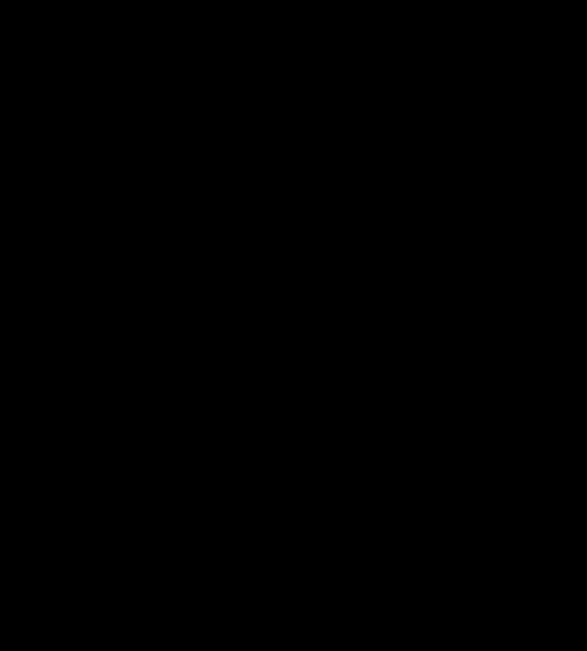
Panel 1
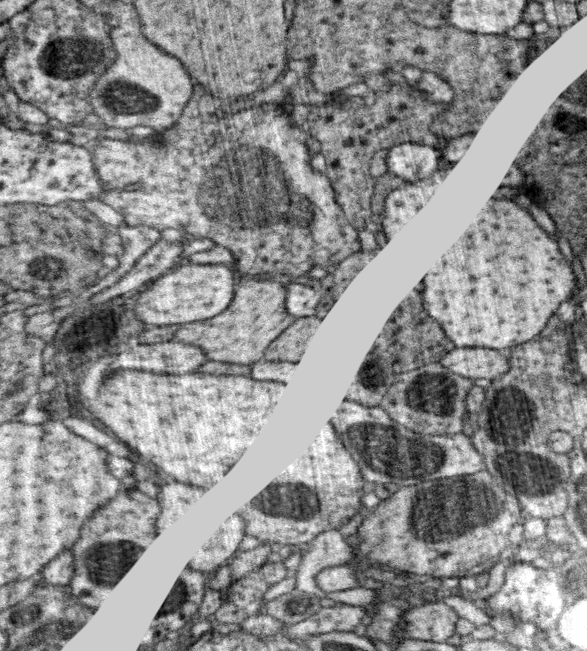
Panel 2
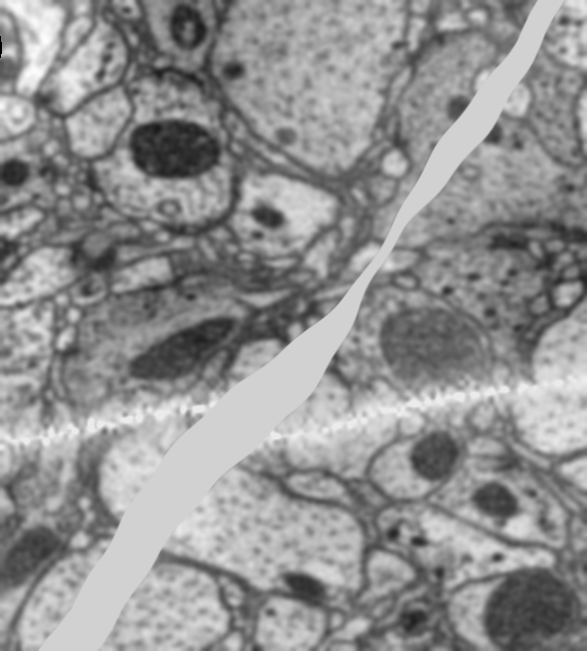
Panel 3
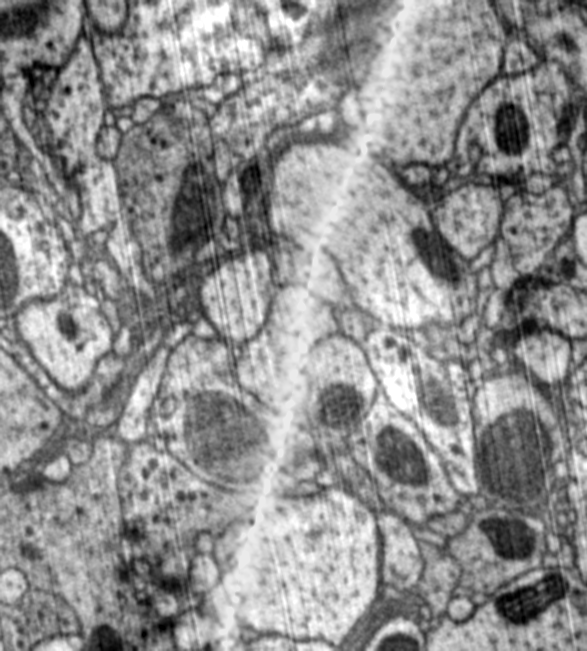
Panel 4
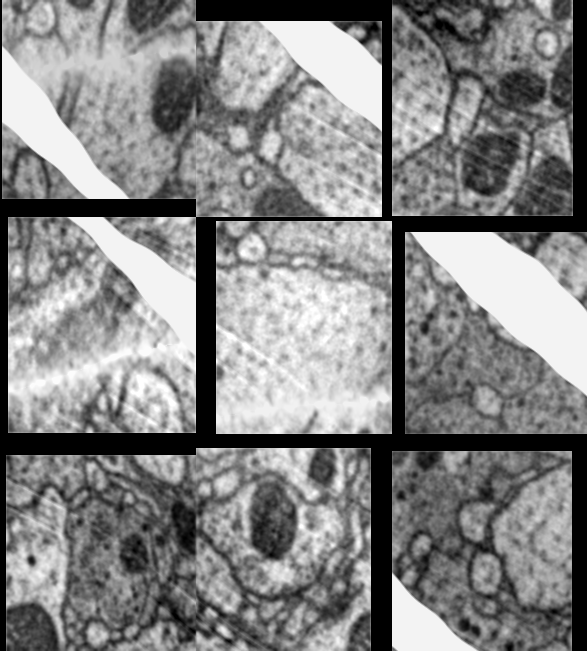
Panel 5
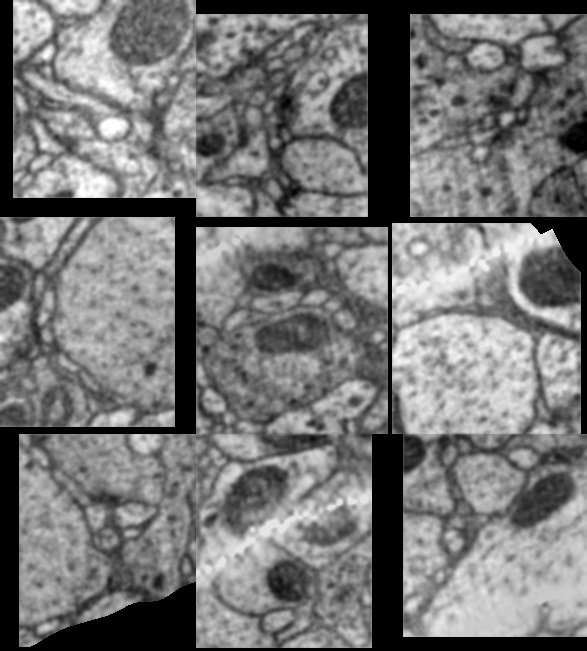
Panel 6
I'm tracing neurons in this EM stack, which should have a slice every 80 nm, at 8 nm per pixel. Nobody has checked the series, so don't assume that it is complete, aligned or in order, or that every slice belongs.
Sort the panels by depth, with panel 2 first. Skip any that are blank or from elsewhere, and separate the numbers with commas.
2, 5, 6, 4, 3

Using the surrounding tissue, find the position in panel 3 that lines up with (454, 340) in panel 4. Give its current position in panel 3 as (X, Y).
(395, 585)

